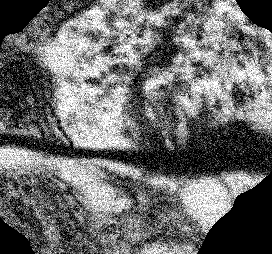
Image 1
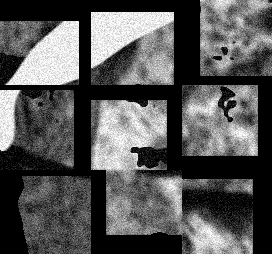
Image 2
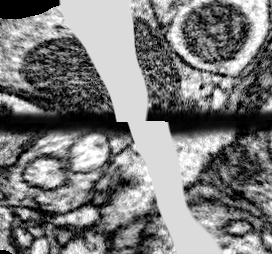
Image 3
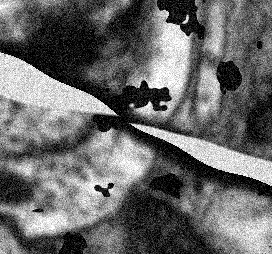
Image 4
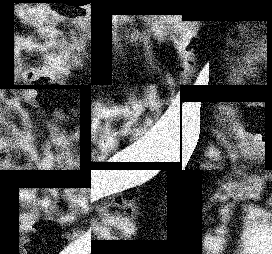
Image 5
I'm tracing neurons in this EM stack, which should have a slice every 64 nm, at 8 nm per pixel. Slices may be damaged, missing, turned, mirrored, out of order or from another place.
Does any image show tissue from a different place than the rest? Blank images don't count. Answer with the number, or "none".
3

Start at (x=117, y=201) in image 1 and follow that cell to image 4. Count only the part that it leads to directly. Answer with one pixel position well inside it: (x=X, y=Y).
(x=217, y=22)

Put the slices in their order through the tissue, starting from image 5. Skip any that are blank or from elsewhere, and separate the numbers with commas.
5, 4, 2, 1

